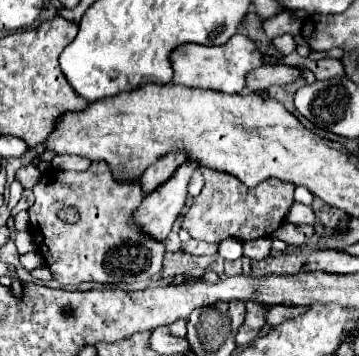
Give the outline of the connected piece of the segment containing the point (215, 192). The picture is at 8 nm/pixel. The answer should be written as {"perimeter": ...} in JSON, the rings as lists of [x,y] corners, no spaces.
{"perimeter":[[[202,168],[204,174],[204,188],[202,192],[192,200],[192,206],[188,208],[188,212],[182,218],[182,228],[188,230],[188,234],[196,240],[204,240],[204,242],[220,242],[224,238],[236,238],[236,240],[253,240],[258,237],[270,238],[278,226],[284,222],[286,212],[290,210],[290,202],[294,200],[294,186],[290,182],[282,182],[278,178],[268,178],[262,184],[258,184],[256,188],[248,188],[244,186],[238,178],[226,174],[226,172],[214,172],[210,168]]]}

